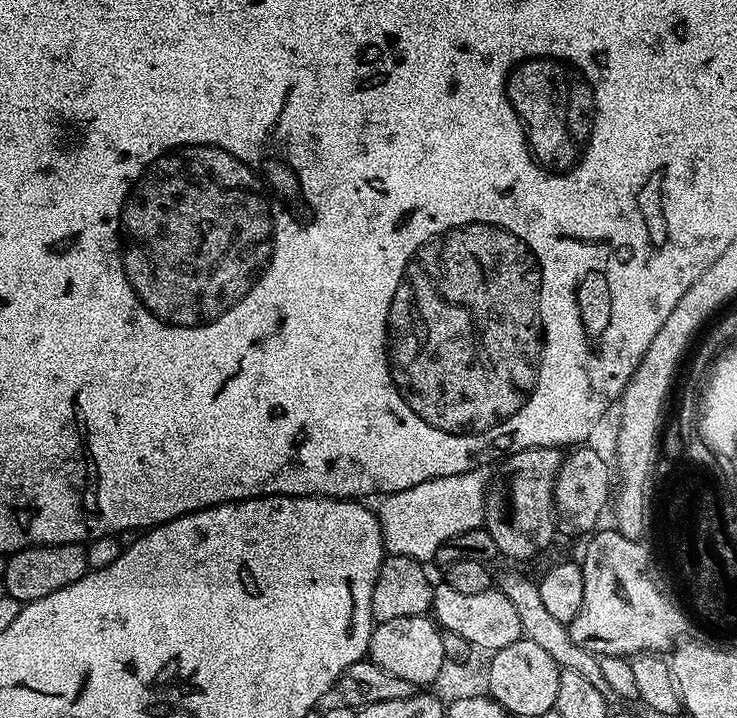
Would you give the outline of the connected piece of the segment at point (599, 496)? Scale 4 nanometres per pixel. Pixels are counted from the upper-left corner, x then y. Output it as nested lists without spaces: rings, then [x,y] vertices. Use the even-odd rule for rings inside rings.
[[[580,446],[567,453],[566,463],[558,477],[556,489],[556,530],[561,537],[581,536],[587,537],[597,527],[604,507],[609,507],[610,497],[614,492],[614,472],[604,461],[600,452],[592,448]],[[612,471],[612,472],[611,472]],[[596,524],[596,525],[595,525]]]

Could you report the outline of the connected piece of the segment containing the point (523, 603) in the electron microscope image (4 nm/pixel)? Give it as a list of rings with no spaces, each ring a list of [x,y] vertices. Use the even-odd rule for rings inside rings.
[[[508,572],[501,580],[499,577],[498,588],[506,594],[506,598],[510,598],[510,602],[514,602],[514,610],[518,610],[518,618],[524,627],[523,635],[527,640],[542,646],[542,650],[547,650],[550,658],[558,662],[561,670],[574,670],[574,674],[582,674],[582,678],[587,678],[601,692],[602,698],[606,698],[609,702],[617,699],[614,689],[608,685],[606,677],[602,674],[600,657],[590,650],[582,650],[582,646],[578,646],[578,642],[570,638],[567,624],[558,622],[558,618],[553,618],[548,613],[546,605],[542,602],[539,583],[531,581],[520,572]]]

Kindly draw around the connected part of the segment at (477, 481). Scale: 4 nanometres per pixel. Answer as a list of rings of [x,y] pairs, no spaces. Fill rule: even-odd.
[[[480,470],[463,472],[418,482],[418,486],[410,486],[410,490],[387,493],[378,507],[385,549],[394,556],[409,556],[421,562],[432,562],[442,542],[466,530],[481,527],[485,523],[484,509],[490,495],[484,474]]]

